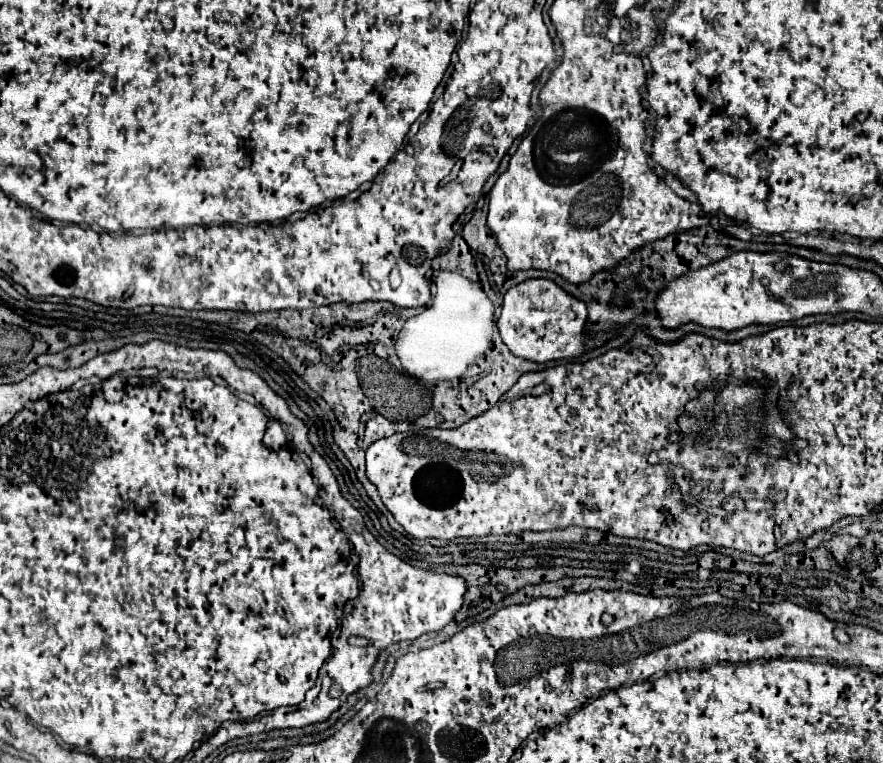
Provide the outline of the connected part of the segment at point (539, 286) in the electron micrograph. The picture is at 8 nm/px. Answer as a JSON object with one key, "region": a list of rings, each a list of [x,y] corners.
{"region":[[[528,279],[512,287],[504,295],[502,313],[496,325],[504,345],[514,355],[536,363],[546,363],[556,359],[580,357],[618,335],[618,329],[608,329],[604,333],[594,335],[586,333],[586,321],[588,321],[588,309],[582,301],[568,295],[550,279]]]}

